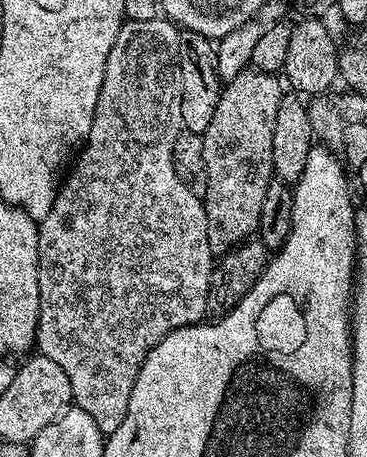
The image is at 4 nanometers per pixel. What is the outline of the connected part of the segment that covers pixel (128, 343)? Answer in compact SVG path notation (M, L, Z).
M163 16L154 20L125 21L114 40L114 48L110 48L110 56L106 56L106 72L102 80L102 88L98 96L96 111L90 124L88 141L84 143L75 159L74 165L67 171L59 192L56 193L54 208L39 219L40 235L38 236L38 292L40 293L40 311L38 312L38 328L36 329L35 349L44 354L62 372L66 372L66 380L70 380L70 392L75 409L86 412L94 424L105 436L114 432L122 419L126 417L126 408L130 408L130 392L134 392L134 380L138 380L138 372L146 360L146 356L170 332L183 326L194 326L205 321L208 309L206 296L210 288L210 276L214 265L214 251L208 239L208 221L202 198L195 195L174 172L171 153L174 142L184 129L182 120L182 64L178 56L178 40L180 30L176 23L169 22Z

